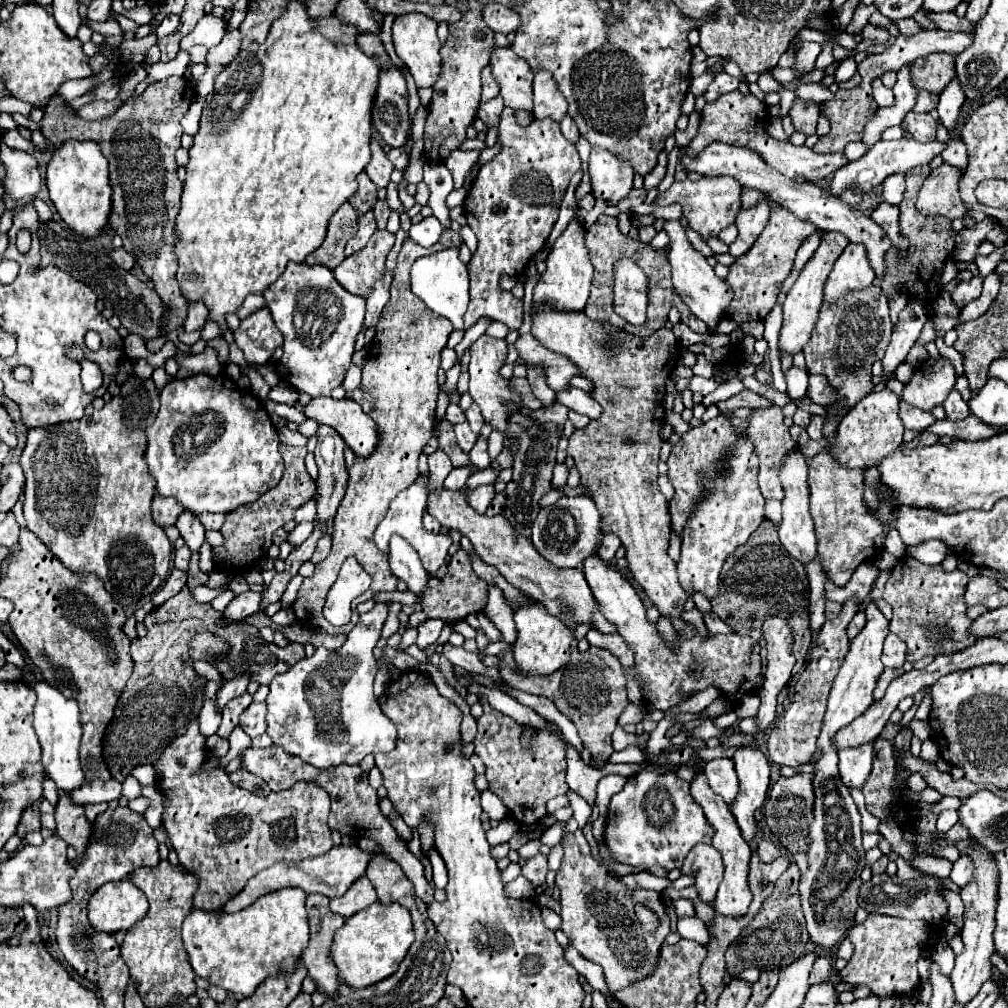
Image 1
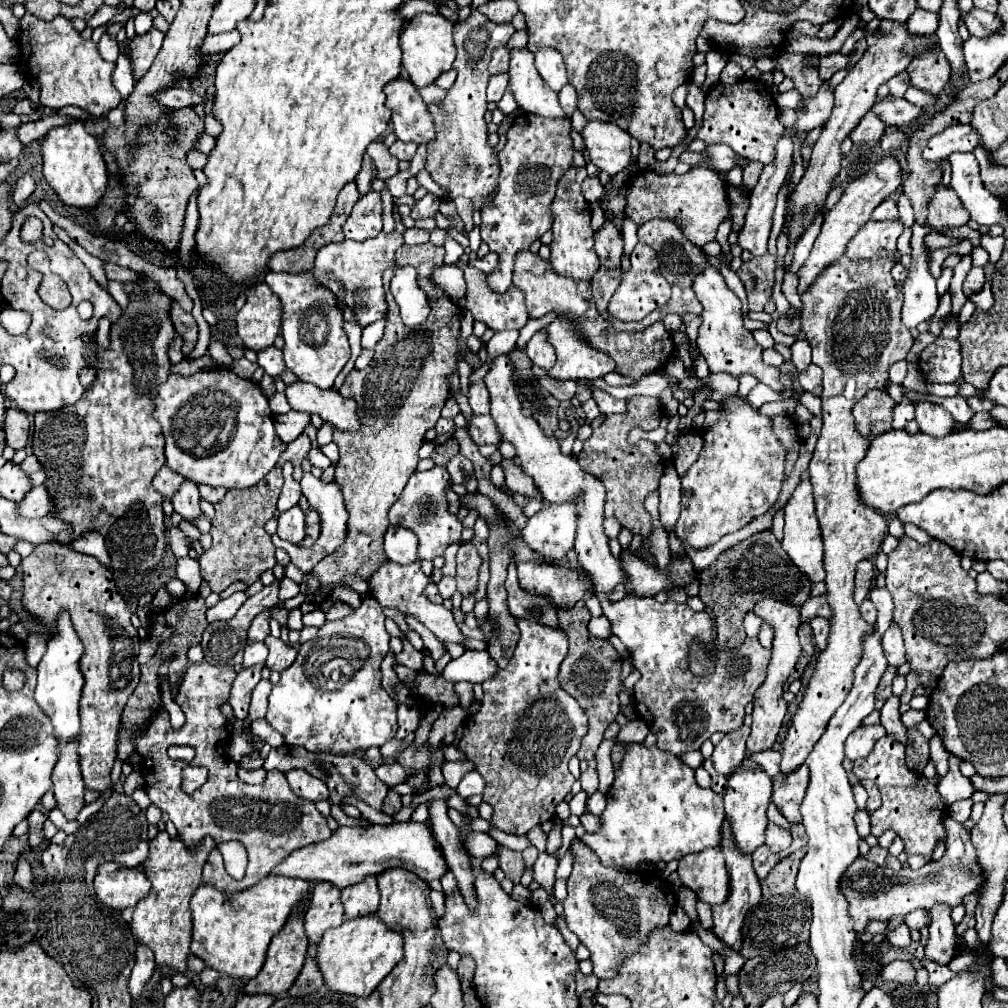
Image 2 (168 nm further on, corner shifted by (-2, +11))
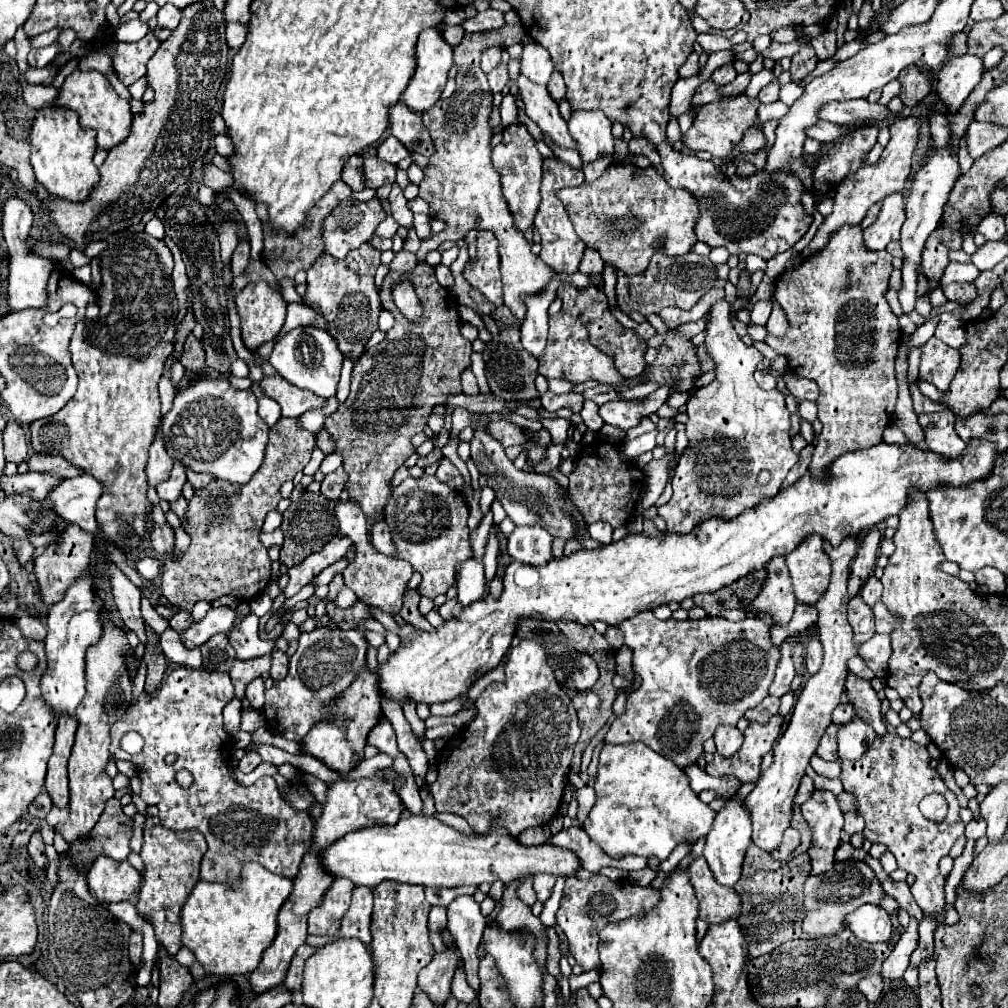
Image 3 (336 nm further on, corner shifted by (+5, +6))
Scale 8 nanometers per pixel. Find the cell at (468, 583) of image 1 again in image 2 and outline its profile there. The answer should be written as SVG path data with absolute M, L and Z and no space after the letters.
M462 542L458 550L458 566L456 566L456 582L458 592L466 598L472 596L478 588L478 570L480 570L480 556L470 542Z

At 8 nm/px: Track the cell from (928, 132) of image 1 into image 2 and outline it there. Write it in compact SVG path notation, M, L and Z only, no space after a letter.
M878 98L872 108L886 126L908 126L924 116L924 110L904 98Z

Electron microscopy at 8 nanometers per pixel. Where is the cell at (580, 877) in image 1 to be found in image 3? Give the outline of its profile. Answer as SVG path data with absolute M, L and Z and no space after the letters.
M591 877L589 881L579 883L565 883L561 907L557 911L557 925L569 939L569 951L575 961L585 969L599 969L599 931L611 923L633 917L637 913L651 911L659 901L659 889L655 887L639 887L631 881L611 881L607 877Z

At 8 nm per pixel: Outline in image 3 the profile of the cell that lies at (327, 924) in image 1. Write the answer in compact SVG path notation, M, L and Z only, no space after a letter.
M335 879L331 889L325 893L325 901L309 913L311 935L337 935L341 917L349 909L351 893L355 885L349 879Z

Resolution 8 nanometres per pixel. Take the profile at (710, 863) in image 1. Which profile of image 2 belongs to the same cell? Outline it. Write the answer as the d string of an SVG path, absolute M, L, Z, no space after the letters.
M720 846L684 856L678 864L678 874L682 884L696 890L700 900L710 906L722 904L728 896L728 872Z

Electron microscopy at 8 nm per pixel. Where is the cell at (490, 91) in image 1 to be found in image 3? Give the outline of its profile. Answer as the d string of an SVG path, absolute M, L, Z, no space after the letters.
M489 47L489 49L485 49L485 53L481 55L481 69L483 69L485 73L489 73L491 69L495 69L495 67L499 65L499 61L501 61L501 49Z

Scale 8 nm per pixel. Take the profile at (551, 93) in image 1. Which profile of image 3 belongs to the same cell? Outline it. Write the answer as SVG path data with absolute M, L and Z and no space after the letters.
M529 43L523 47L521 53L521 75L529 77L533 83L545 85L553 73L553 61L549 57L549 51L537 43Z

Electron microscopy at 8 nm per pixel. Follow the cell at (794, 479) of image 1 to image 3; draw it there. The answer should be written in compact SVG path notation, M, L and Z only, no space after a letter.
M807 537L795 551L785 555L785 561L791 571L797 601L815 605L825 593L831 575L831 561L823 551L821 537Z

